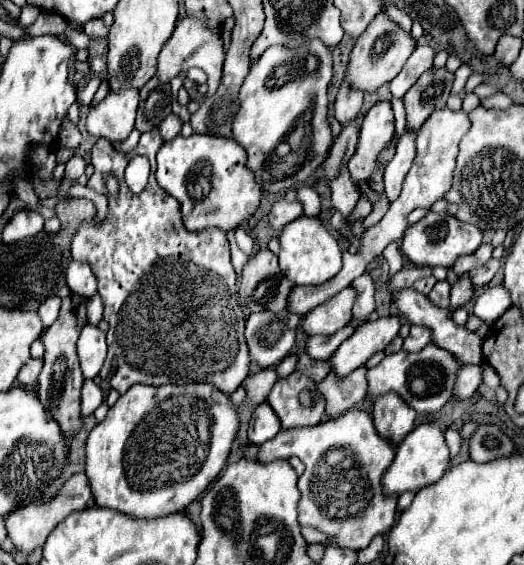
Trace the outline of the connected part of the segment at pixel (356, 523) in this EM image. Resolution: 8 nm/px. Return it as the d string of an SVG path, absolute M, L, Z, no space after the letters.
M349 409L337 419L327 419L315 427L279 431L277 437L259 447L257 461L271 463L277 459L299 457L305 465L299 477L299 523L315 527L333 537L339 547L363 549L375 535L383 535L395 521L397 497L383 495L381 477L395 457L391 441L375 431L369 413Z

